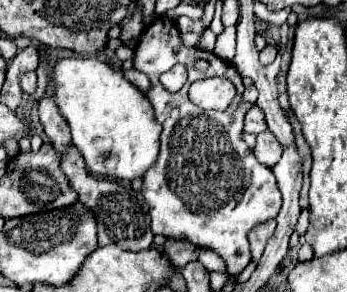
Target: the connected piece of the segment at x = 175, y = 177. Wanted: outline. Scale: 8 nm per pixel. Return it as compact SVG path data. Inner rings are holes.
M162 16L162 18L156 18L152 24L148 24L146 26L146 30L142 32L142 36L138 38L138 42L136 42L136 48L134 48L134 68L136 70L140 70L140 72L144 72L148 78L150 78L150 82L152 82L152 88L150 88L150 92L146 94L148 96L148 100L152 102L152 106L154 106L154 112L156 112L156 120L164 126L164 130L162 130L162 136L160 136L160 156L158 156L158 160L156 160L156 164L144 174L144 178L142 178L142 182L144 182L144 186L142 186L142 196L144 196L144 200L146 200L146 204L148 204L148 208L150 208L150 218L152 218L152 232L154 234L162 234L162 236L166 236L166 238L182 238L182 240L188 240L188 242L192 242L194 246L198 246L198 248L210 248L210 250L214 250L218 256L222 256L222 260L226 262L226 270L228 270L228 274L232 274L232 276L238 276L244 268L246 268L246 264L250 262L250 242L248 242L248 232L256 226L256 224L264 224L266 220L270 220L270 218L276 218L276 214L280 212L280 206L282 206L282 198L280 198L280 190L278 190L278 186L276 186L276 178L274 178L274 174L272 174L272 170L268 168L268 166L264 166L264 164L260 164L258 160L256 160L256 156L254 156L254 152L246 146L246 142L242 140L242 126L244 126L244 114L252 108L252 104L250 102L244 102L242 100L242 92L244 92L244 85L242 84L242 78L240 78L240 74L236 74L236 68L230 64L230 62L226 62L226 60L222 60L222 58L218 58L214 52L208 52L208 50L200 50L200 48L186 48L186 46L182 46L180 44L182 40L180 40L180 32L178 32L178 26L176 26L176 20L172 20L172 18L168 18L168 16ZM176 56L176 62L178 62L178 58L182 56L182 62L180 64L184 64L186 68L188 68L188 82L178 90L178 92L168 92L164 86L162 86L162 82L158 80L160 78L160 74L164 74L164 72L168 72L170 70L170 58L174 58ZM194 58L208 58L210 60L210 68L208 68L208 72L196 72L196 68L194 68ZM212 76L222 76L222 78L228 78L234 86L236 86L236 98L234 98L234 102L232 102L232 110L226 110L226 112L214 112L214 110L202 110L202 108L196 108L196 106L192 106L192 102L188 100L188 88L190 88L190 84L192 82L196 82L196 80L202 80L202 78L212 78Z

